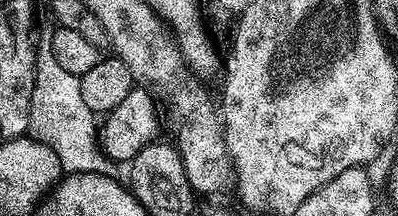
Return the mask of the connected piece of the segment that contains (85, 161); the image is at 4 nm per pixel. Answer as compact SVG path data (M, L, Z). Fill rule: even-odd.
M48 46L41 47L36 57L36 85L30 102L28 132L32 139L49 146L58 155L65 173L100 173L115 180L127 177L127 169L109 159L100 147L98 116L82 99L80 77L70 74L70 70L62 70Z

